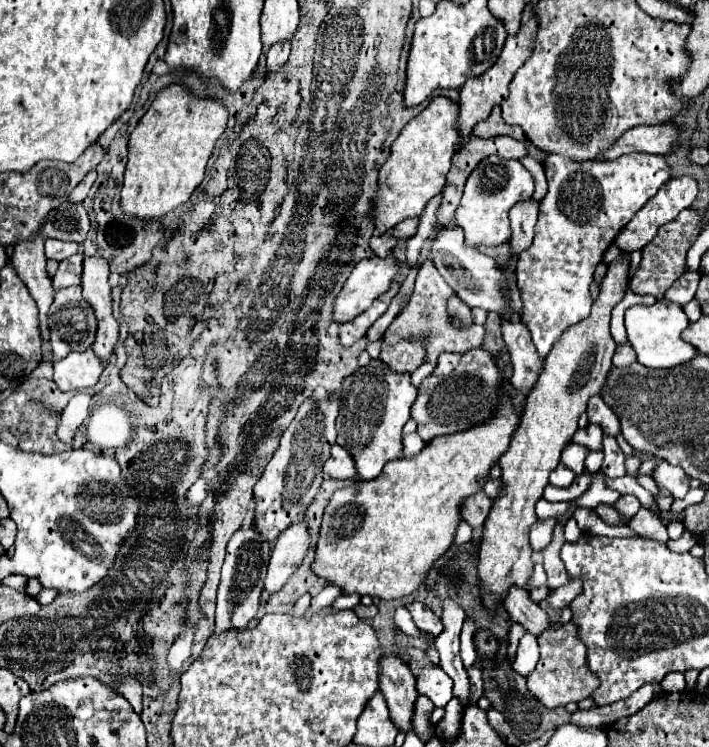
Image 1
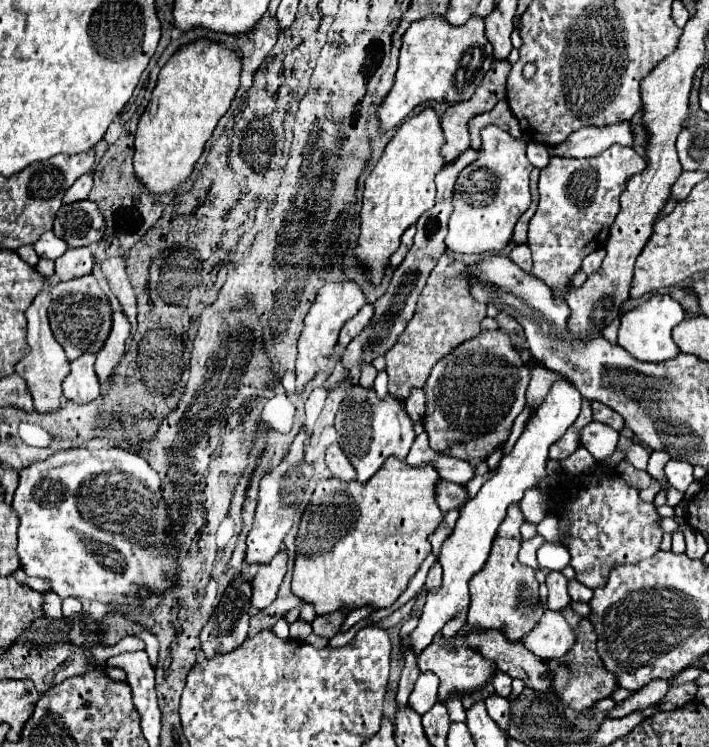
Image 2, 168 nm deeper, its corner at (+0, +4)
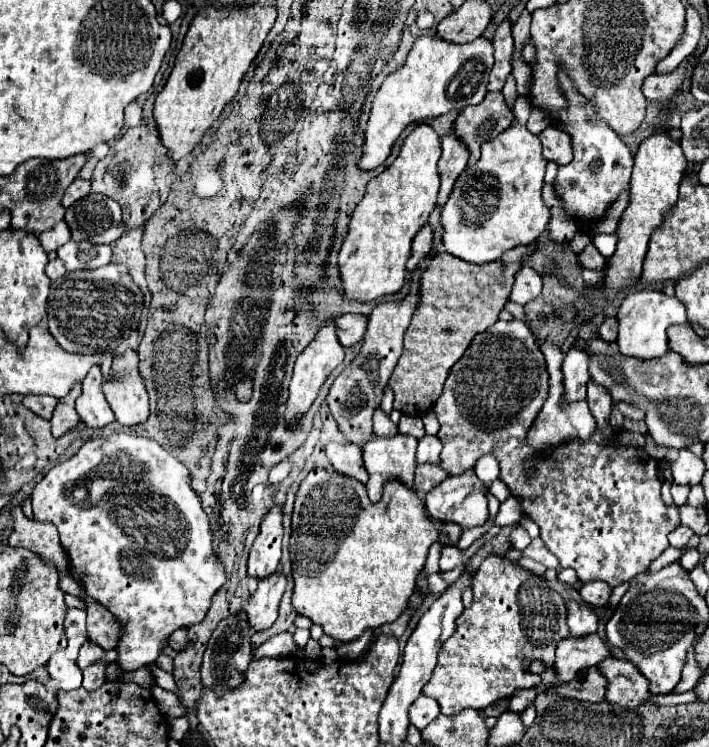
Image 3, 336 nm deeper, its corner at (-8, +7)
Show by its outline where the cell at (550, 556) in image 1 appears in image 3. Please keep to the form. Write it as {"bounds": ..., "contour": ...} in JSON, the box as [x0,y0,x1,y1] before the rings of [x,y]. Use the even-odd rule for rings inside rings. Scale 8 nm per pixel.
{"bounds":[566,600,598,636],"contour":[[[568,600],[566,608],[568,608],[568,626],[572,636],[584,636],[584,634],[596,632],[598,616],[592,610],[592,606],[588,606],[586,602]]]}

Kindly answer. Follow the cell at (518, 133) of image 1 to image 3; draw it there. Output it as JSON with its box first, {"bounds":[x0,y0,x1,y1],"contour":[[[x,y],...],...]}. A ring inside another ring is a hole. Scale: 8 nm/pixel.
{"bounds":[456,92,514,164],"contour":[[[488,92],[484,102],[466,106],[456,118],[456,134],[468,144],[472,156],[470,164],[480,158],[480,144],[506,130],[514,120],[512,110],[506,108],[502,92]]]}

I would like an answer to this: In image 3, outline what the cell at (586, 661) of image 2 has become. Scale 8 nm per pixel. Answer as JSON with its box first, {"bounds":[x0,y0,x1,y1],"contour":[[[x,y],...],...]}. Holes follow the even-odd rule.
{"bounds":[598,656,648,708],"contour":[[[608,656],[598,664],[598,670],[608,682],[604,696],[608,704],[620,708],[636,708],[648,700],[648,680],[628,660]]]}

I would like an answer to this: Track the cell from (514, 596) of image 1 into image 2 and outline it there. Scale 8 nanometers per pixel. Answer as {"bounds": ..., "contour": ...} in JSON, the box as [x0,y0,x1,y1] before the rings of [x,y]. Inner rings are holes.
{"bounds":[522,609,576,659],"contour":[[[546,609],[540,625],[528,635],[530,637],[526,637],[522,643],[540,659],[564,657],[576,641],[572,627],[566,623],[562,613],[550,613],[550,609]]]}

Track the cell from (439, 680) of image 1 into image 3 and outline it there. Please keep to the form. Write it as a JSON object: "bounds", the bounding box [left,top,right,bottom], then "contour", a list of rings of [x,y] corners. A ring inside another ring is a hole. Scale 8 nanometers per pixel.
{"bounds":[410,694,440,730],"contour":[[[420,694],[420,698],[416,698],[416,702],[410,706],[410,722],[418,730],[424,730],[432,720],[436,720],[438,714],[440,714],[438,702],[424,694]]]}

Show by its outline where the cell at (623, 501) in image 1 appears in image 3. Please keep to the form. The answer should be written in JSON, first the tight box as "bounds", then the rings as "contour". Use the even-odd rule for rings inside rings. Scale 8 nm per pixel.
{"bounds":[434,320,680,588],"contour":[[[498,320],[490,330],[478,334],[472,344],[468,346],[468,350],[464,352],[464,356],[452,366],[452,372],[448,374],[446,382],[444,382],[444,394],[440,394],[440,398],[436,400],[436,406],[434,406],[434,412],[438,416],[438,422],[440,422],[440,432],[438,432],[438,438],[442,440],[444,448],[442,448],[442,460],[440,460],[440,466],[448,472],[448,474],[464,474],[466,470],[474,468],[478,458],[484,456],[484,454],[492,454],[498,462],[500,462],[500,478],[508,484],[512,496],[516,496],[520,502],[522,502],[522,508],[524,508],[524,514],[530,516],[538,526],[540,526],[540,538],[544,540],[544,544],[548,546],[548,550],[560,560],[560,566],[562,568],[574,568],[578,572],[578,578],[580,582],[592,582],[592,580],[604,580],[606,584],[610,584],[612,588],[618,586],[618,584],[624,584],[628,580],[632,580],[634,576],[638,576],[640,572],[646,572],[648,566],[652,564],[652,560],[656,560],[668,546],[668,534],[680,526],[680,516],[678,516],[678,508],[676,506],[666,506],[660,498],[660,478],[658,478],[658,466],[656,466],[656,460],[650,458],[644,450],[638,450],[638,448],[614,448],[610,444],[610,436],[614,434],[614,428],[606,430],[606,432],[600,432],[596,430],[596,434],[590,438],[590,440],[572,440],[572,442],[566,442],[566,444],[560,444],[556,448],[550,448],[546,450],[546,458],[540,454],[538,460],[536,460],[536,472],[534,476],[528,480],[526,474],[524,474],[524,460],[526,458],[532,458],[532,454],[536,452],[534,448],[528,448],[526,442],[524,442],[524,436],[528,432],[528,428],[532,426],[540,406],[544,404],[548,396],[548,372],[546,372],[546,362],[544,362],[544,354],[540,352],[530,328],[526,326],[526,322],[522,320],[510,320],[510,322],[502,322]],[[554,458],[562,458],[562,464],[560,462],[552,462]]]}

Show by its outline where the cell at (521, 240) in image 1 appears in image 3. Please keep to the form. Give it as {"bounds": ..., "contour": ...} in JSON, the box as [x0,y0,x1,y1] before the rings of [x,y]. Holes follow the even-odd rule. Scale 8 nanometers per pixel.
{"bounds":[510,264,542,304],"contour":[[[528,264],[520,266],[520,270],[516,272],[514,278],[514,286],[512,286],[512,294],[510,300],[516,304],[528,304],[530,300],[534,300],[542,290],[542,276]]]}

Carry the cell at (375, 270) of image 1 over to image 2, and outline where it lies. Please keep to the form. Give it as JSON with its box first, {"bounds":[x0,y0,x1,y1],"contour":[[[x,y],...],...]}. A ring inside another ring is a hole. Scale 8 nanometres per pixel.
{"bounds":[294,283,364,393],"contour":[[[326,283],[318,295],[316,301],[312,303],[306,319],[304,319],[304,329],[298,339],[298,359],[296,359],[296,389],[294,393],[302,393],[306,383],[314,379],[318,373],[318,357],[330,357],[334,351],[334,345],[338,343],[338,331],[342,325],[354,317],[354,313],[360,311],[364,305],[364,295],[358,289],[356,283]]]}

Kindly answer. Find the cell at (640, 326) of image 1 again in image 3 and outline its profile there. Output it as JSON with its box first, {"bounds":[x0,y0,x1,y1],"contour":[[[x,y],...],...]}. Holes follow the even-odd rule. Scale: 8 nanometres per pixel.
{"bounds":[618,290,686,358],"contour":[[[640,290],[628,294],[618,310],[618,348],[624,356],[640,356],[640,358],[660,358],[668,354],[668,334],[666,330],[672,324],[686,322],[686,308],[676,296],[668,296],[660,290]]]}

